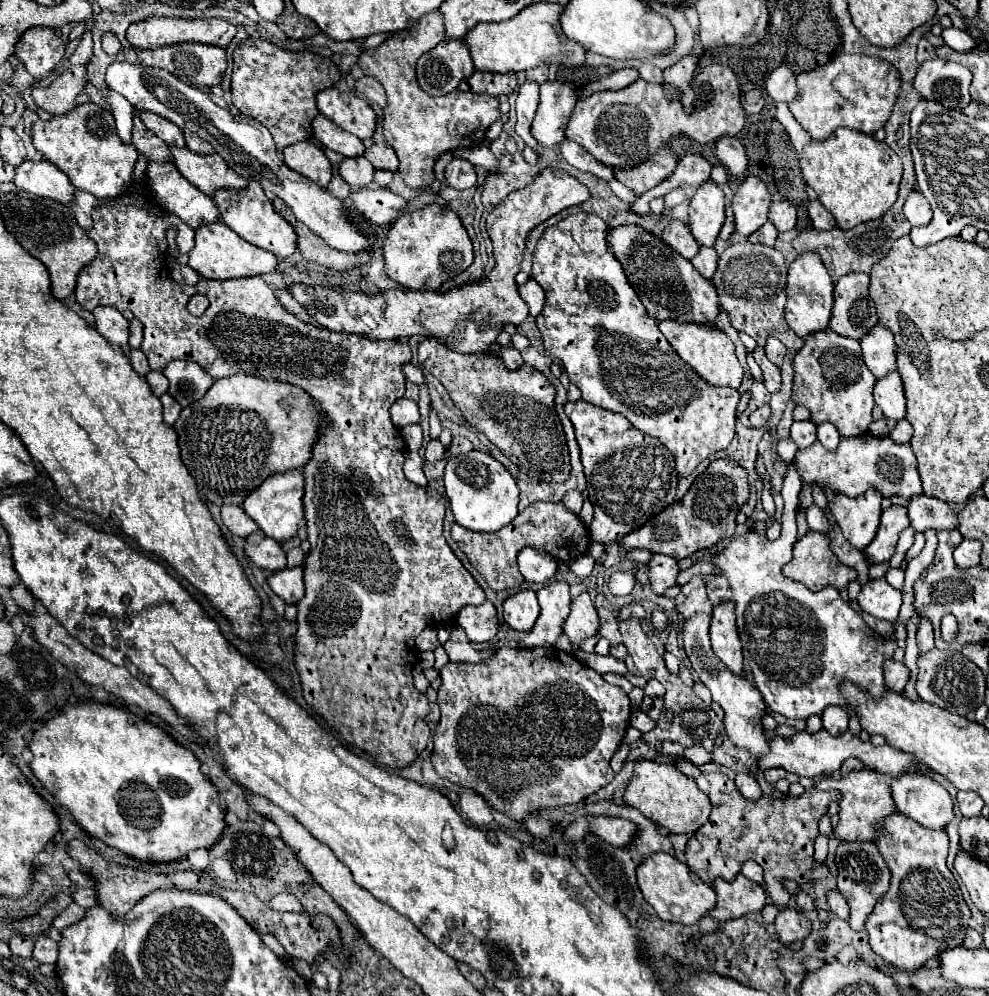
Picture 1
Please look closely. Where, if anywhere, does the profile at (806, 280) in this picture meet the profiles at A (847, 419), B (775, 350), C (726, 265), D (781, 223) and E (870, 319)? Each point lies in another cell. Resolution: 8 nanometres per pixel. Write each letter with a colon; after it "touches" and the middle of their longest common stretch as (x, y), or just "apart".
A: touches (815, 331)
B: apart
C: touches (785, 306)
D: apart
E: touches (832, 305)

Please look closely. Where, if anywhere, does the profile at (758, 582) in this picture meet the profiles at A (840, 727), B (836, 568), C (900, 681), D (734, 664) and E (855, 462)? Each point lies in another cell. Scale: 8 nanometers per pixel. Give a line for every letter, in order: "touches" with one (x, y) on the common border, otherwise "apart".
A: touches (832, 705)
B: touches (800, 581)
C: touches (882, 670)
D: touches (736, 627)
E: touches (797, 472)

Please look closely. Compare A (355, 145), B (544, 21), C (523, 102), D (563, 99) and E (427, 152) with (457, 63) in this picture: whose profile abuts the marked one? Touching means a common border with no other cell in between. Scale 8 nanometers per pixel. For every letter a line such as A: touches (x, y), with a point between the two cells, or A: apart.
A: apart
B: touches (469, 53)
C: apart
D: apart
E: touches (416, 75)

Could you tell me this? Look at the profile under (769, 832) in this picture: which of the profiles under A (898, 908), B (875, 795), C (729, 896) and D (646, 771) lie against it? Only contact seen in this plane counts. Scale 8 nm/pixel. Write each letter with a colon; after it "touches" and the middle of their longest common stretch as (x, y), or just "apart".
A: apart
B: touches (834, 789)
C: touches (724, 879)
D: touches (700, 790)

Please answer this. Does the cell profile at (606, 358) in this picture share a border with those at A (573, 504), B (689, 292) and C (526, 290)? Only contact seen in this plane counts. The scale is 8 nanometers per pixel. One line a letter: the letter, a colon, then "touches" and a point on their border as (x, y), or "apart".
A: apart
B: touches (627, 279)
C: touches (543, 291)

